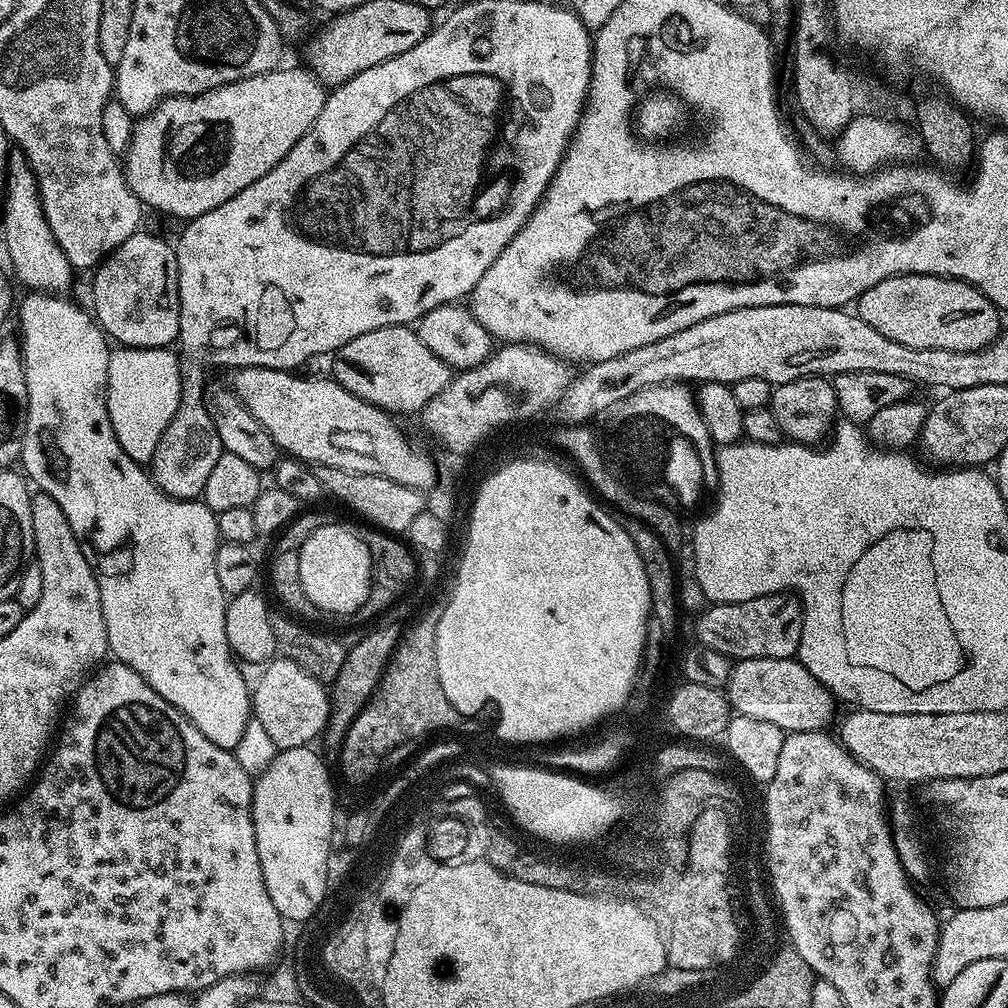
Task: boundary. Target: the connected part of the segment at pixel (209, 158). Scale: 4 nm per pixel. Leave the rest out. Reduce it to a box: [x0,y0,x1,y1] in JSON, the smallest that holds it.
[122,66,326,222]

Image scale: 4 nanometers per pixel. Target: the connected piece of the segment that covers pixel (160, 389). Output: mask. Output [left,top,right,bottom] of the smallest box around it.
[108,347,182,463]

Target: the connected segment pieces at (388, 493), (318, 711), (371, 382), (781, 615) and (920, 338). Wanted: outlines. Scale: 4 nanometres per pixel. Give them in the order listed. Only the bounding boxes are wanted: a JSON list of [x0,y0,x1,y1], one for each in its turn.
[[318,467,426,534],[251,658,330,750],[331,324,454,414],[696,592,804,660],[858,274,1002,352]]

